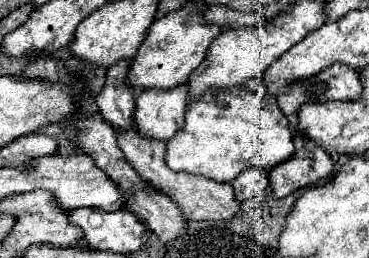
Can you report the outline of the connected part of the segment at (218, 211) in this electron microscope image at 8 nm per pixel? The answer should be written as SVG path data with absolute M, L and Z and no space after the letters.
M129 130L129 134L117 134L119 148L125 152L127 162L137 170L141 178L153 182L161 194L171 198L183 212L187 220L229 220L239 212L239 204L233 198L231 184L217 184L203 176L191 176L185 172L173 172L165 164L165 144L163 142L145 142L145 138L137 138L137 130Z

